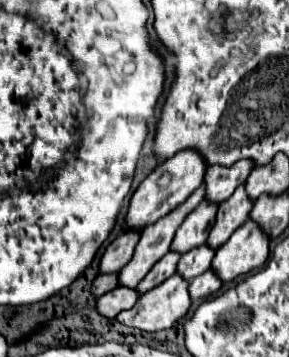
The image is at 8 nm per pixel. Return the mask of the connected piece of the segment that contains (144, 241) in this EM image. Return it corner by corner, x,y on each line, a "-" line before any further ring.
204,184
198,190
194,190
188,196
188,200
176,206
168,216
144,228
144,234
136,246
132,260
120,270
120,286
134,288
142,282
150,268
170,250
170,244
174,240
176,230
180,228
180,222
184,222
184,218
200,204
200,198
204,198

